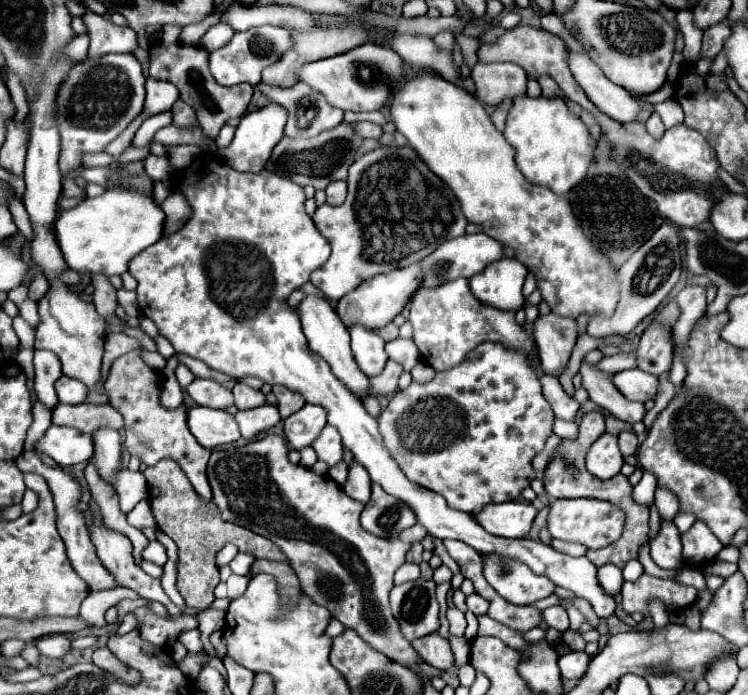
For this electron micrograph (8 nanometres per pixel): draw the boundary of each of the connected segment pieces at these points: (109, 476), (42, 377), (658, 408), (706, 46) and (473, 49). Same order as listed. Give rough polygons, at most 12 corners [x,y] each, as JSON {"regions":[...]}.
{"regions":[[[95,431],[95,463],[103,481],[121,469],[121,437]],[[35,351],[37,397],[59,403],[53,385],[63,375],[59,357]],[[670,371],[659,377],[659,391],[654,407],[643,423],[649,429],[659,413],[675,396],[669,380]],[[727,23],[703,31],[701,57],[715,59],[731,35]],[[455,35],[467,65],[477,61],[477,37]]]}

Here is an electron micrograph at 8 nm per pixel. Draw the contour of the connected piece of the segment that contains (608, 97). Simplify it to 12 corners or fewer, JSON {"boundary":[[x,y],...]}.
{"boundary":[[567,49],[575,81],[597,109],[635,121],[639,103],[589,57]]}

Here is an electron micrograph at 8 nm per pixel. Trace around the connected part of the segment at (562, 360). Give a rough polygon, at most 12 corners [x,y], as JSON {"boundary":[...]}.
{"boundary":[[539,315],[543,371],[561,377],[577,341],[575,319]]}

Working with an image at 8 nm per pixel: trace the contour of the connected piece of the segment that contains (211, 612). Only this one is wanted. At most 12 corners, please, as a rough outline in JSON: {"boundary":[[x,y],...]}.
{"boundary":[[207,609],[196,615],[204,650],[216,652],[210,642],[215,630],[225,628],[226,612]]}

